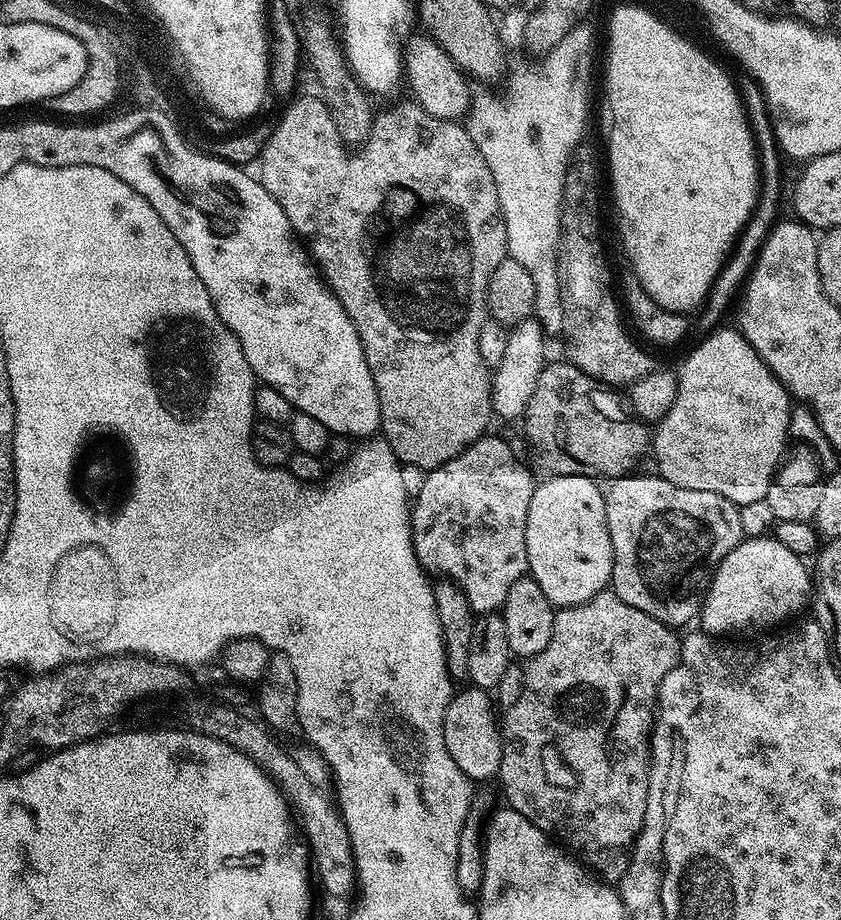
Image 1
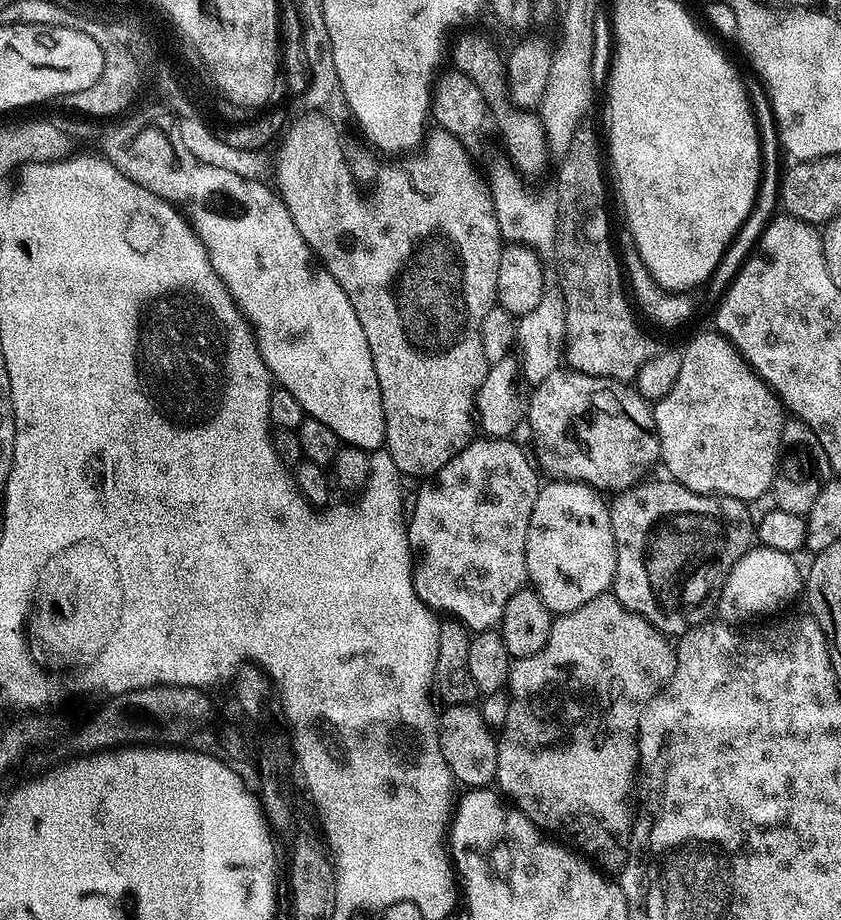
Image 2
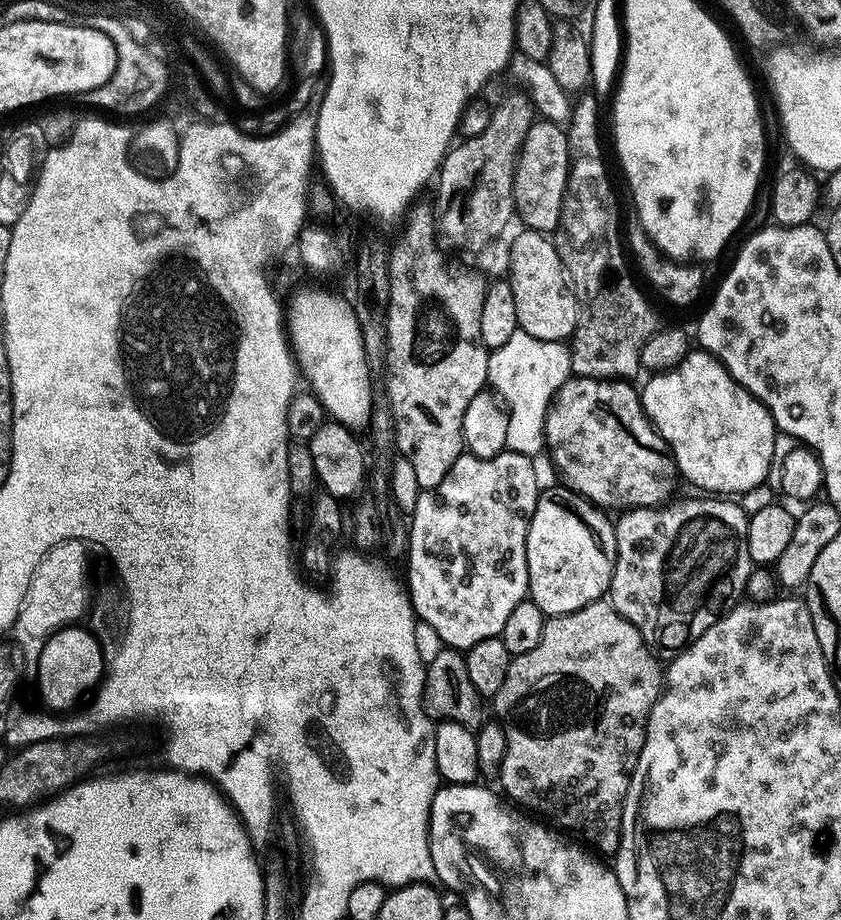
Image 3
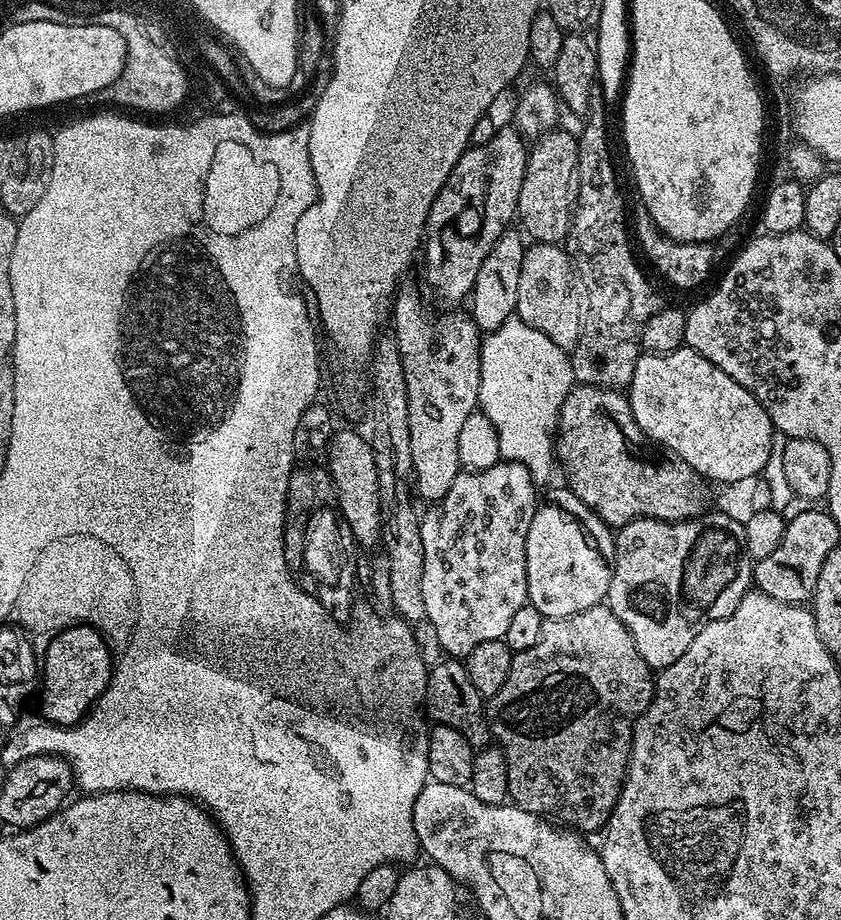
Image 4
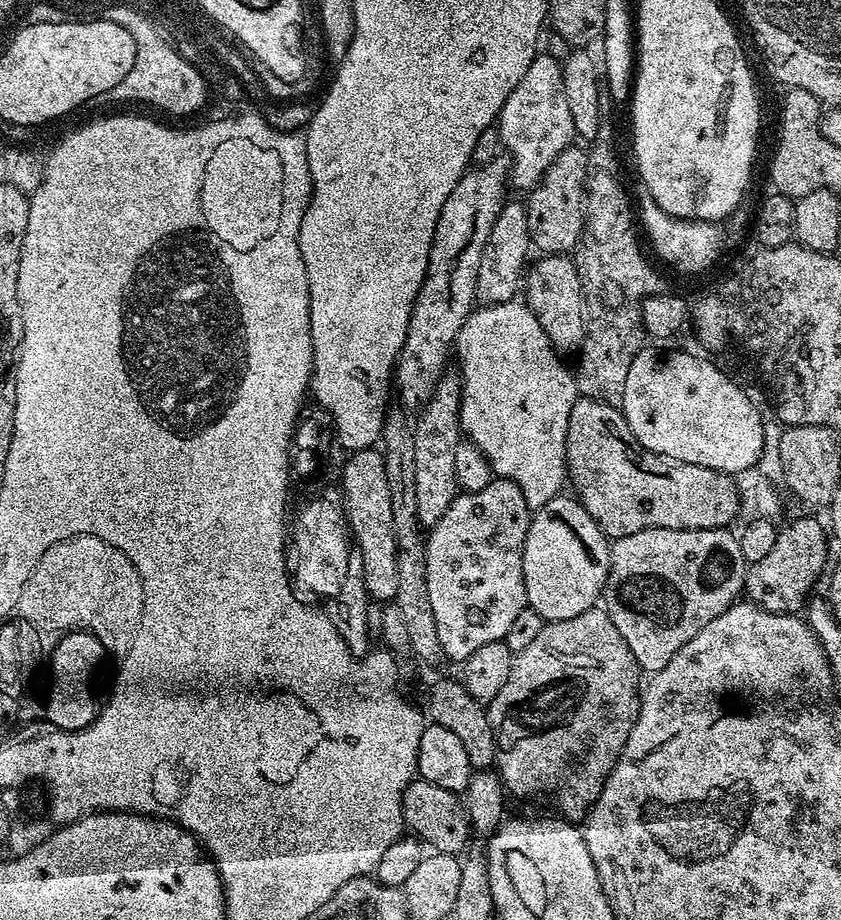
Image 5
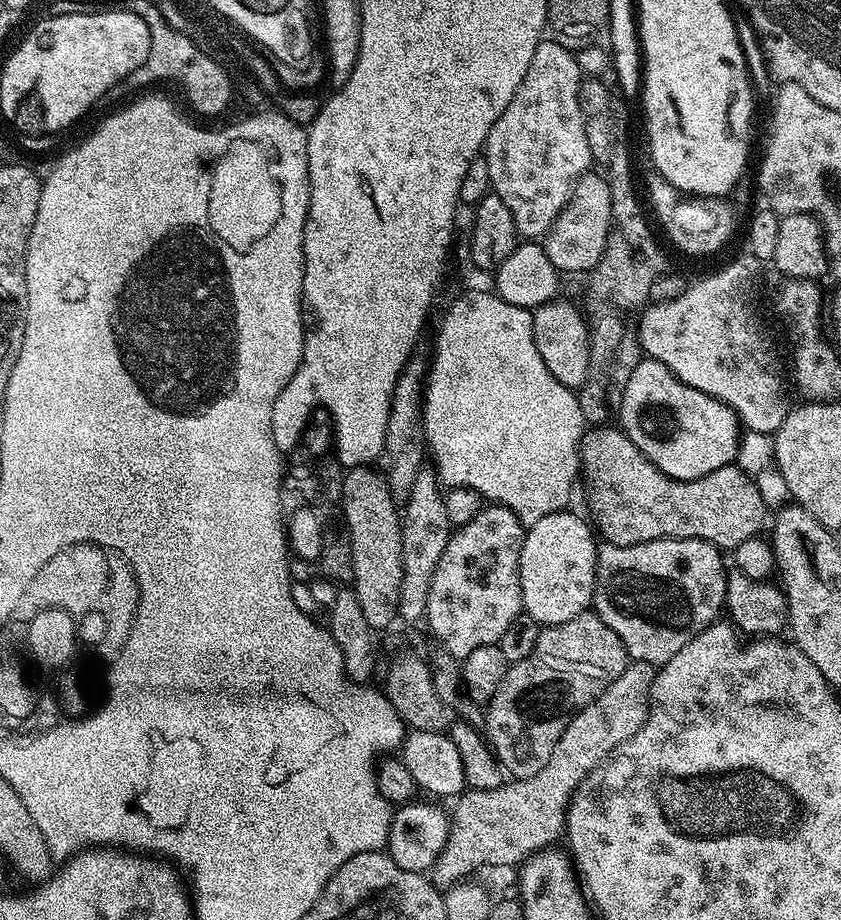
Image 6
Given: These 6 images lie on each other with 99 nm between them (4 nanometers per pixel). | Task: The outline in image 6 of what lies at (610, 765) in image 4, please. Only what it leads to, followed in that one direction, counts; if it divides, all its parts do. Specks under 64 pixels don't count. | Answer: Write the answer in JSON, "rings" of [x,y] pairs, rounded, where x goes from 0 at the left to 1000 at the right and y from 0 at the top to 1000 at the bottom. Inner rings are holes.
{"rings":[[[700,663],[678,672],[678,676],[653,678],[643,682],[642,692],[630,707],[630,715],[621,715],[621,720],[604,723],[602,737],[597,737],[597,746],[579,762],[573,788],[574,799],[590,818],[595,834],[605,845],[624,848],[635,843],[639,837],[652,829],[656,818],[656,810],[666,801],[668,790],[666,778],[661,773],[671,765],[671,743],[690,743],[700,735],[704,739],[722,741],[735,737],[740,728],[748,722],[747,708],[740,702],[740,693],[716,676],[707,664]]]}

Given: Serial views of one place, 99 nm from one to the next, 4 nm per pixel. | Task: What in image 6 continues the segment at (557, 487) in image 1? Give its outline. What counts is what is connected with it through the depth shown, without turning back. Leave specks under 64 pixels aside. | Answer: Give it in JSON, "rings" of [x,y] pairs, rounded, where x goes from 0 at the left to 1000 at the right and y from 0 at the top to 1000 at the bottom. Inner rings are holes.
{"rings":[[[672,554],[649,559],[649,563],[640,563],[640,567],[635,567],[624,577],[623,592],[618,603],[618,640],[623,655],[622,664],[628,665],[630,672],[639,674],[643,680],[678,676],[678,672],[700,664],[704,647],[709,640],[711,587],[706,582],[705,571],[698,564],[696,565],[690,561],[684,561],[680,554]]]}

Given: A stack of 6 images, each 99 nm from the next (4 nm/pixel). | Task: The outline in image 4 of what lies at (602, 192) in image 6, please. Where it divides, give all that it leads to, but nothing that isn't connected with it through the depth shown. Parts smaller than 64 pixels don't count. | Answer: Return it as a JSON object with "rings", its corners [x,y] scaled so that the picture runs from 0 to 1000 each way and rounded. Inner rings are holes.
{"rings":[[[658,141],[636,149],[628,163],[628,179],[616,211],[614,235],[617,247],[640,265],[666,265],[675,255],[683,229],[683,205],[687,185],[688,151],[678,146]]]}

